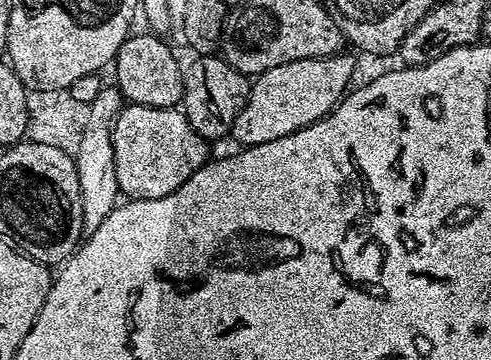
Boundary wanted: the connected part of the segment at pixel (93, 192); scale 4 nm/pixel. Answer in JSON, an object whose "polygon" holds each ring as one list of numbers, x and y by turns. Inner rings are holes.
{"polygon":[[103,87,100,95,92,99,91,115,88,116,88,127,84,131,79,149,72,156,76,175,80,179,80,199,82,200,82,231,89,235,108,219,108,215,119,204,120,194,116,183,116,163,114,162,114,148,112,135,114,134,114,120,124,108,124,98,117,88]]}

